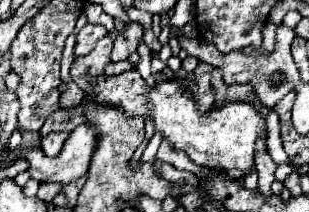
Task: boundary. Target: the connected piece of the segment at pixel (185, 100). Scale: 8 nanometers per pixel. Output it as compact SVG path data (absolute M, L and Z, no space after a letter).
M127 71L115 77L89 77L89 83L95 87L97 97L85 97L85 103L99 103L99 105L117 105L127 115L149 115L155 121L155 129L159 129L175 149L185 151L193 163L215 167L215 169L239 169L243 175L247 175L255 167L255 143L257 139L267 137L267 125L265 115L261 115L251 103L227 103L221 109L211 109L209 113L201 115L197 111L197 105L193 101L193 95L189 89L185 89L177 81L157 81L157 87L151 89L143 83L141 75L137 71Z

